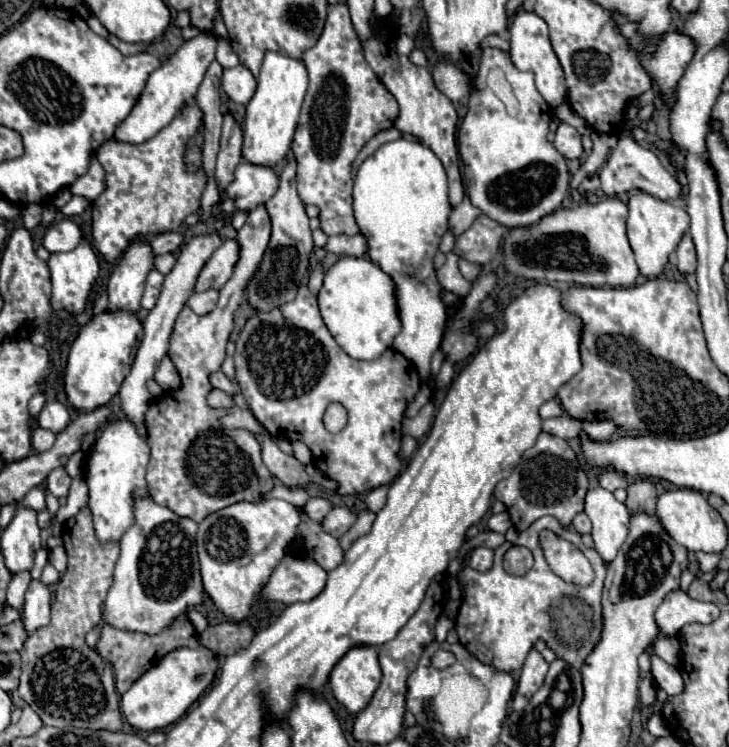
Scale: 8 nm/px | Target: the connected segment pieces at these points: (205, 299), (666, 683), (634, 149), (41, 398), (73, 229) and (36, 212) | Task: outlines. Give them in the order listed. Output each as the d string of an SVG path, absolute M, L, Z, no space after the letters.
M215 289L203 291L203 293L191 293L187 305L197 313L197 315L207 315L209 311L213 311L213 307L217 305L219 293Z
M647 647L647 653L651 657L651 675L657 683L659 689L663 689L667 695L677 695L681 693L681 687L683 687L683 679L681 679L681 673L677 671L677 667L673 665L667 665L663 659L659 659L653 651L653 647Z
M623 137L617 147L611 151L605 167L599 169L599 179L601 179L601 189L605 195L621 195L633 189L641 189L653 197L659 199L679 199L681 195L681 185L679 181L659 163L655 153L649 153L649 149L643 149L637 145L631 137Z
M37 393L31 401L29 401L29 417L31 417L31 421L35 421L35 417L39 415L39 411L41 411L41 407L47 403L47 397L45 397L45 393Z
M65 217L47 227L43 237L43 247L49 253L65 253L65 251L73 251L81 243L81 239L83 239L81 229L71 219Z
M29 204L22 208L22 223L28 230L35 229L42 219L43 207L39 204Z

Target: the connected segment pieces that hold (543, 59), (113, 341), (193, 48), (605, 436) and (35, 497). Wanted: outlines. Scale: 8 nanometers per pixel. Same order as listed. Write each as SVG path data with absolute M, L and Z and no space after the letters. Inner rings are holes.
M519 9L511 21L509 33L511 33L511 61L513 61L513 65L521 71L533 71L535 73L537 91L543 95L543 99L551 107L567 101L567 87L565 87L563 69L561 69L561 63L559 63L559 59L557 59L557 55L549 43L547 23L537 13ZM561 83L563 83L563 95L561 95Z
M105 311L81 327L71 345L65 369L65 395L69 405L81 413L89 413L109 403L119 393L123 379L131 371L141 337L141 321L127 311L117 311L117 315L109 315Z
M199 33L191 41L183 43L157 71L149 75L147 85L141 91L135 107L117 125L113 139L121 143L143 143L151 139L157 131L161 131L183 109L185 103L193 103L203 73L207 71L209 63L215 59L215 47L217 47L217 39L209 33Z
M585 421L583 431L589 435L589 439L605 443L605 441L609 441L613 437L617 427L615 427L613 421Z
M35 487L35 489L31 489L31 491L25 495L25 499L23 499L21 503L23 503L23 507L27 507L27 509L43 511L43 509L45 509L45 493L43 493L39 487Z

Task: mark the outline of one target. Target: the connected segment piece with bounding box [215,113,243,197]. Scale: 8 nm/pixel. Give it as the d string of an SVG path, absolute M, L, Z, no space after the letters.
M225 113L221 149L217 155L217 171L215 171L221 197L225 197L225 187L233 181L233 167L237 167L241 161L241 143L243 143L243 131L239 121L231 113Z

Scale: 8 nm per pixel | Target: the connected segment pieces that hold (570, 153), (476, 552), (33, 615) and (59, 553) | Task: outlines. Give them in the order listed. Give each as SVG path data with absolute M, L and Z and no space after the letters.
M561 123L555 131L555 141L553 145L557 147L557 151L561 151L561 155L565 159L579 159L581 153L583 153L583 147L581 147L581 135L577 133L575 127L567 125L567 123Z
M477 547L473 549L471 553L471 561L469 565L475 569L475 571L489 571L493 567L493 549L487 549L487 547Z
M31 581L21 611L21 621L25 625L27 635L33 635L39 627L47 627L51 623L49 609L51 609L49 589L41 581Z
M57 545L55 549L51 549L51 555L49 555L49 563L59 571L63 573L67 569L67 555L65 555L65 549L63 545Z

